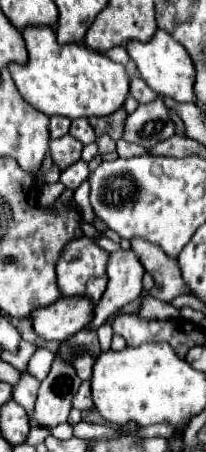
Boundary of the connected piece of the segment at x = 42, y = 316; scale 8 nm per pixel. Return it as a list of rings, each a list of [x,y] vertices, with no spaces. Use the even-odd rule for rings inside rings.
[[[62,297],[30,315],[38,337],[46,341],[66,341],[82,331],[92,319],[94,305],[84,297]]]

